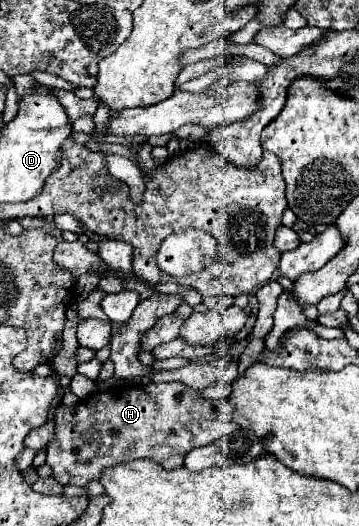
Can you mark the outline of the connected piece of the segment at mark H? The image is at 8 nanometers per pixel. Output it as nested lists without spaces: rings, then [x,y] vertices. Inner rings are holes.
[[[180,382],[118,386],[118,390],[104,390],[102,394],[92,394],[76,406],[58,406],[54,418],[54,438],[46,446],[46,464],[52,468],[52,478],[56,482],[74,486],[86,486],[90,480],[98,480],[104,468],[136,458],[150,458],[162,464],[166,470],[174,470],[184,464],[184,458],[190,450],[232,434],[236,430],[232,422],[232,412],[234,406],[230,402],[206,400]]]

